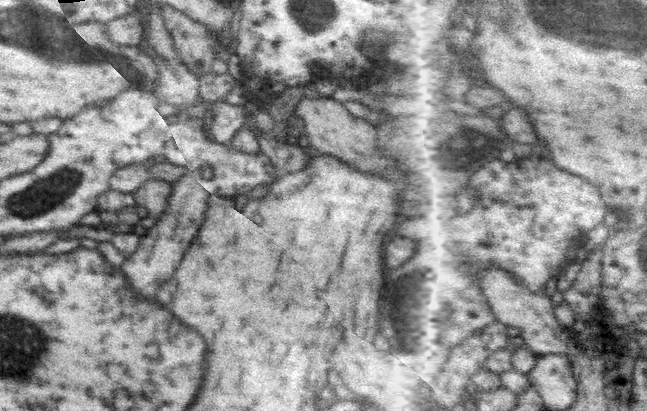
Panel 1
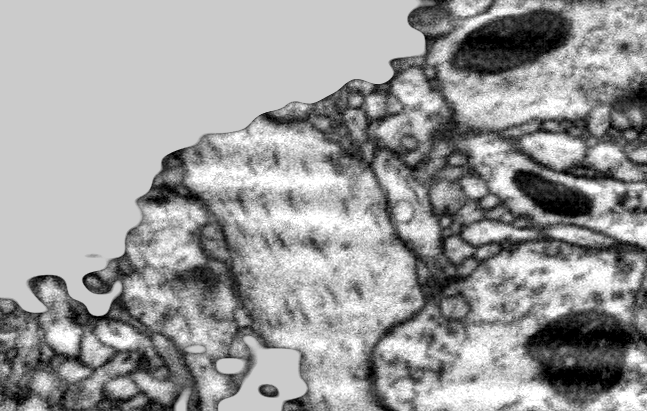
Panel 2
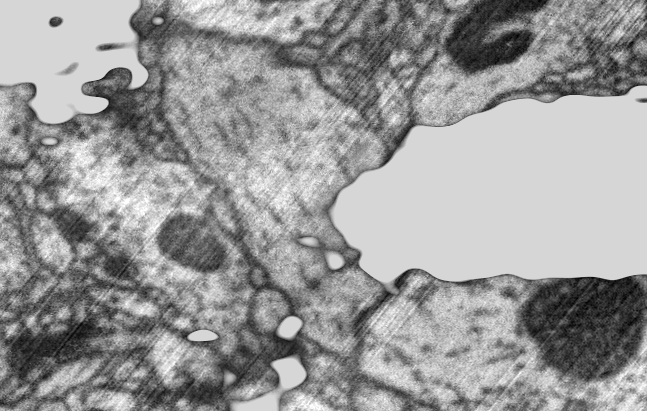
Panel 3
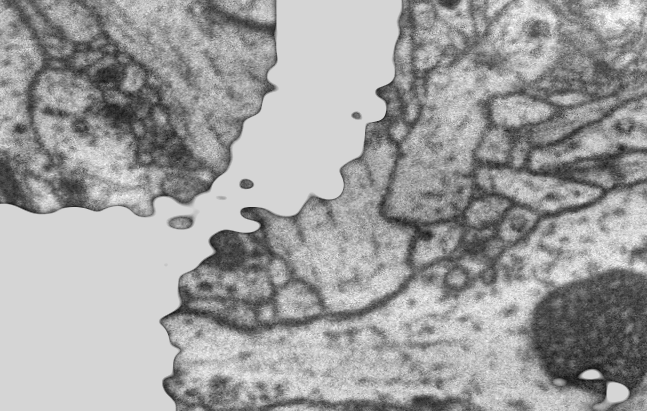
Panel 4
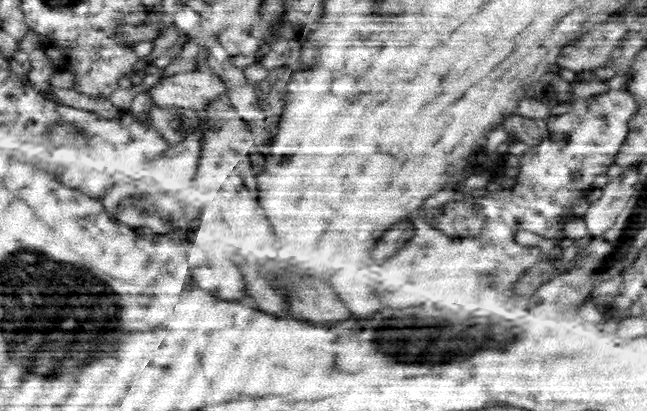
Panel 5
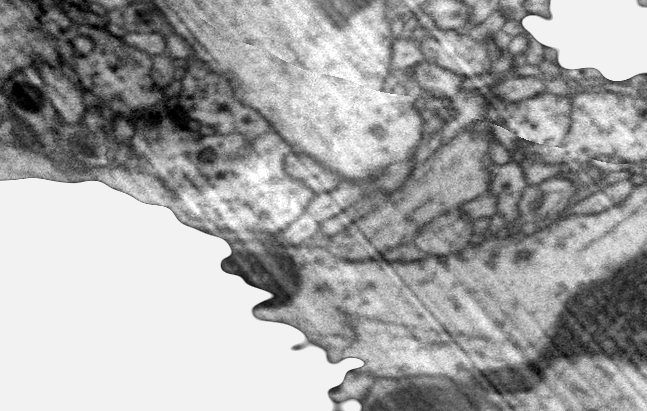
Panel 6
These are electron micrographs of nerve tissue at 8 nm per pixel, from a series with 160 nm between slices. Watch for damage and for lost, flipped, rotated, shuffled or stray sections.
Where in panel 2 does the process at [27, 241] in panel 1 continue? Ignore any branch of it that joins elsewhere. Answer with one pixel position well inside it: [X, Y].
[488, 232]

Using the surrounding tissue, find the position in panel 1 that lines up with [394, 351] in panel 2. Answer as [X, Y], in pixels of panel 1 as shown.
[205, 344]

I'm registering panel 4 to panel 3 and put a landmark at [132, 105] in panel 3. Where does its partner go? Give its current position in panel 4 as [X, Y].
[151, 109]

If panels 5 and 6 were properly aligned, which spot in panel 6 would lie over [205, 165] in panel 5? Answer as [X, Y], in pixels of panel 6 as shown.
[506, 146]

